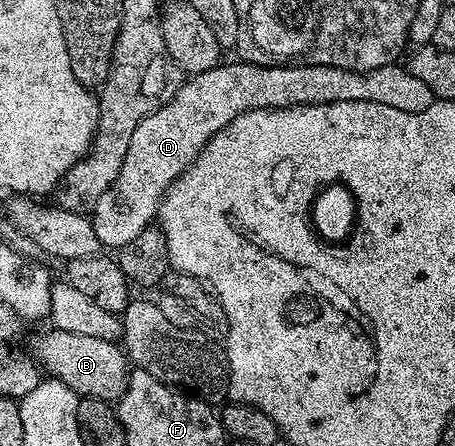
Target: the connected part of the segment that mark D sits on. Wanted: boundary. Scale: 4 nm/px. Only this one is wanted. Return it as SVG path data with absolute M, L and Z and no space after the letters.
M222 61L207 69L207 73L188 76L175 97L167 101L167 105L155 109L151 117L143 117L143 121L135 125L135 133L131 133L131 145L127 145L127 157L123 157L123 169L119 169L119 177L115 177L107 193L103 193L103 197L99 197L91 209L95 237L99 237L102 248L120 249L137 234L143 233L143 229L158 218L161 198L172 183L195 162L207 141L211 141L219 129L231 125L231 121L235 121L235 117L244 111L254 111L260 107L302 107L335 101L375 101L379 105L391 105L391 109L403 109L403 113L423 113L423 109L435 101L431 89L427 89L425 82L419 81L419 77L415 77L415 73L411 73L405 65L380 67L374 71L348 71L327 65L264 67L258 63L236 62Z

